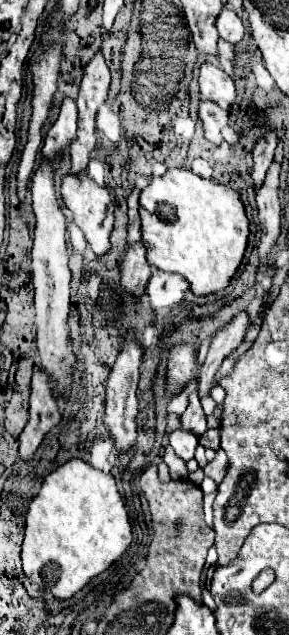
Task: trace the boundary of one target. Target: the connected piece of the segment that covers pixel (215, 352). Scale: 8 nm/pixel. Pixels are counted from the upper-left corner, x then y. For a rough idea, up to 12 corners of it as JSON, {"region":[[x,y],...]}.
{"region":[[244,310],[212,338],[198,376],[206,414],[216,402],[210,390],[224,358],[242,344],[250,320]]}

